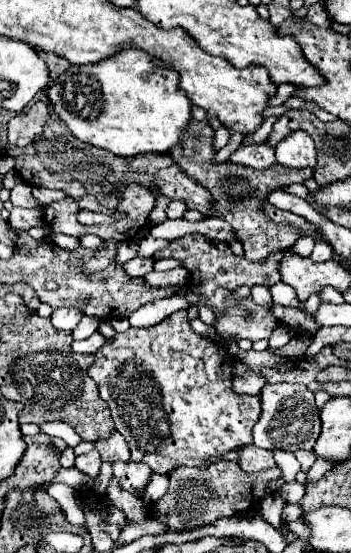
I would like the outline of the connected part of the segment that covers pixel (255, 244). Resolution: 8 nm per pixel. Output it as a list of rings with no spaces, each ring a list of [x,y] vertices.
[[[203,121],[201,133],[203,135],[197,137],[189,129],[189,135],[185,139],[181,139],[181,143],[177,147],[173,147],[173,151],[169,151],[169,155],[173,157],[175,163],[181,165],[181,169],[185,173],[189,173],[193,179],[201,181],[201,185],[205,185],[211,191],[211,195],[215,197],[215,203],[213,203],[215,215],[221,215],[227,223],[231,223],[239,241],[242,240],[245,258],[255,262],[262,261],[273,252],[289,249],[299,239],[297,231],[293,231],[293,227],[281,227],[281,225],[273,223],[271,219],[265,219],[265,215],[257,213],[257,207],[261,207],[261,203],[265,201],[269,191],[281,189],[291,183],[303,183],[307,177],[313,175],[313,169],[293,171],[291,167],[281,167],[279,163],[277,163],[277,167],[273,167],[269,171],[249,171],[245,167],[237,167],[231,163],[211,165],[211,159],[215,155],[211,149],[213,129]]]

